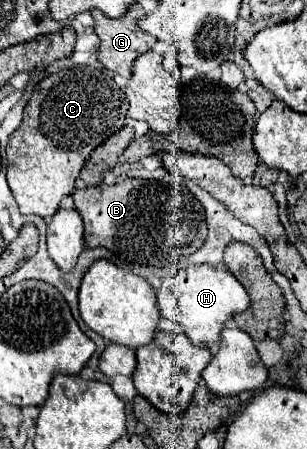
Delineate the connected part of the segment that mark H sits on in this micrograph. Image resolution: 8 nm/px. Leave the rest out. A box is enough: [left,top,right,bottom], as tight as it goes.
[157,265,251,347]

